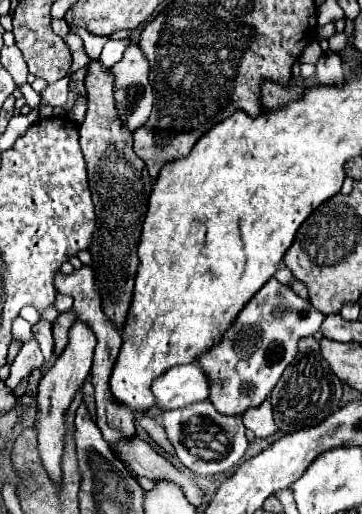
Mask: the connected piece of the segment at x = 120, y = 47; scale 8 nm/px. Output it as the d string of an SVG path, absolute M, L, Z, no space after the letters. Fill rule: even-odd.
M122 39L122 41L108 41L102 49L100 61L104 63L104 67L112 67L116 61L122 59L126 47L130 45L130 39Z

